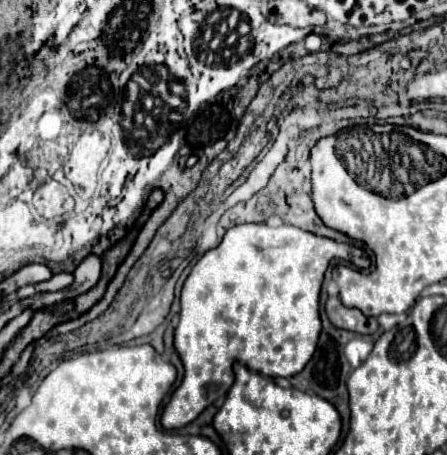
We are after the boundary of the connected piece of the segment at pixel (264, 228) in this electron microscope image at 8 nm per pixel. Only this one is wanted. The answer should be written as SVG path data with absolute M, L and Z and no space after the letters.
M243 223L231 227L219 247L207 251L191 269L181 289L181 313L175 329L175 349L183 361L185 377L173 391L169 403L163 407L161 425L165 429L179 429L199 417L215 399L227 395L234 382L231 370L235 362L249 365L255 373L265 377L293 377L311 359L319 331L319 289L327 263L333 259L347 259L359 269L369 267L369 255L349 243L337 243L333 239L313 235L293 225L269 227L265 223Z

